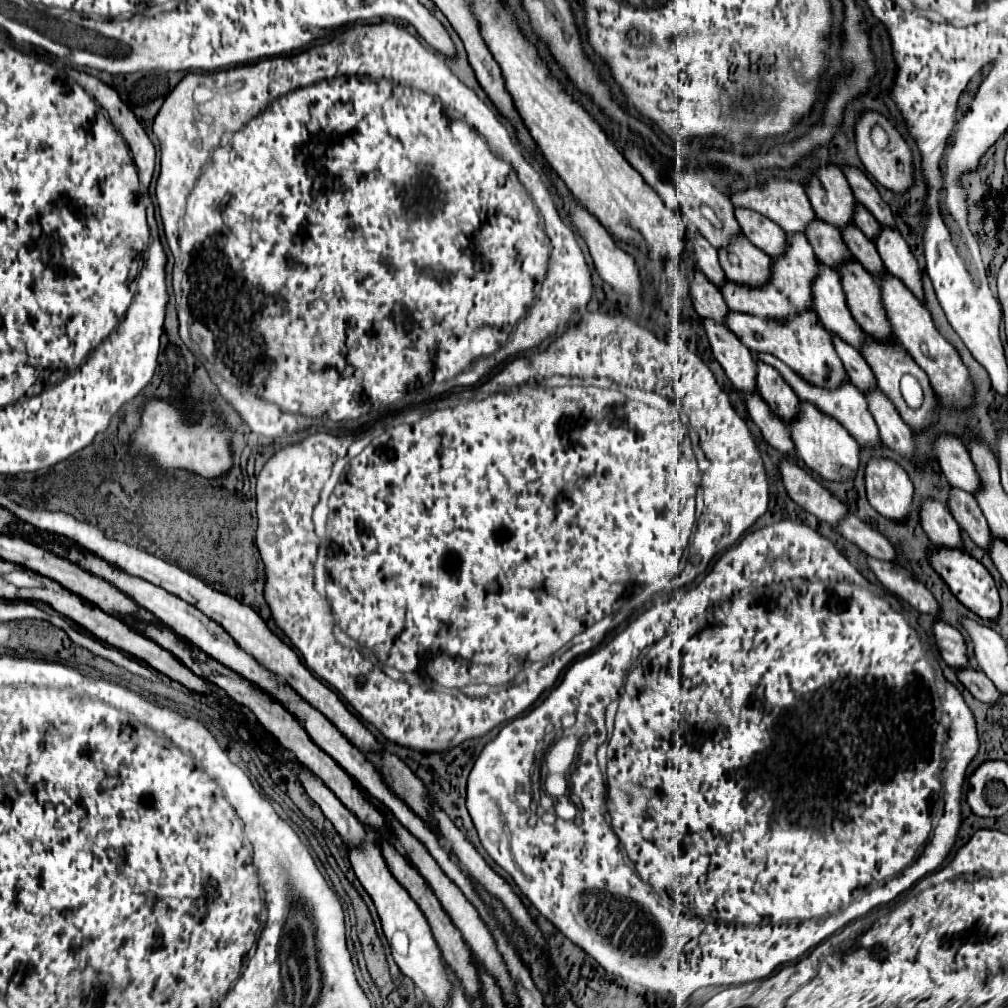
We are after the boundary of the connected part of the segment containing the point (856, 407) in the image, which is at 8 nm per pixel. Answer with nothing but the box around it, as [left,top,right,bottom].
[757,354,883,448]

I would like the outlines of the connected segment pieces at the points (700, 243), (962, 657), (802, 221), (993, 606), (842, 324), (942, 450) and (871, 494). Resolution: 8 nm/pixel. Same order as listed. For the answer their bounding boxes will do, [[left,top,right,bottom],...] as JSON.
[[691,234,727,288],[933,620,969,670],[731,180,815,234],[929,546,1001,622],[813,264,867,350],[935,434,981,494],[865,458,913,524]]

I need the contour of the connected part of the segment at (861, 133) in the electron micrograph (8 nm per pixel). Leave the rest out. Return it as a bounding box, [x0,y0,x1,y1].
[857,112,915,194]

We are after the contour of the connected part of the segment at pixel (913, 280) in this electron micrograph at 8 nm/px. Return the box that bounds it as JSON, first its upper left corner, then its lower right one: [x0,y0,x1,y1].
[875,230,925,302]

